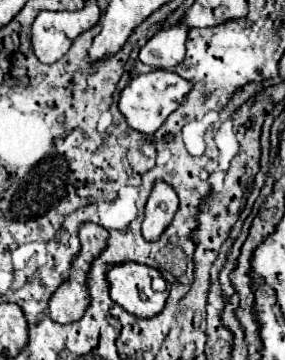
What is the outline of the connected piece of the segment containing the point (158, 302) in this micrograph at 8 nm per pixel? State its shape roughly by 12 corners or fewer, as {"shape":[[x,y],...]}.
{"shape":[[116,263],[106,273],[110,299],[136,317],[162,311],[160,273]]}

